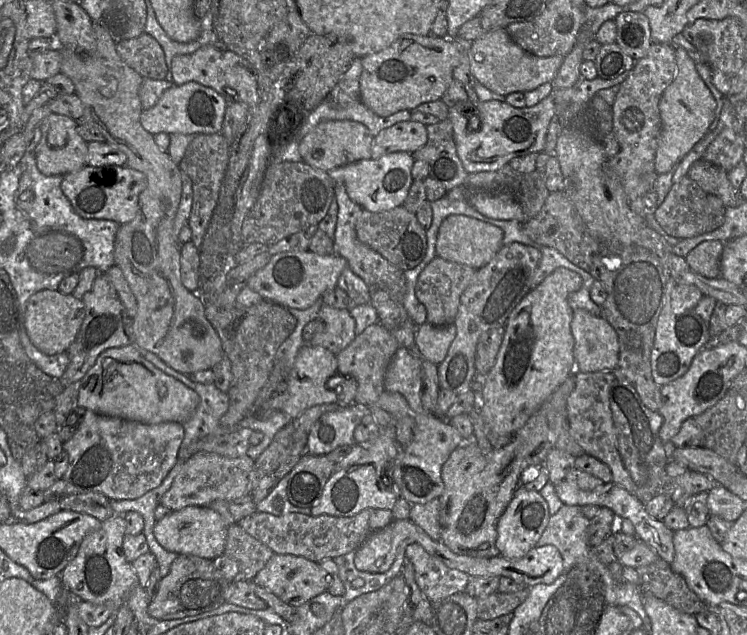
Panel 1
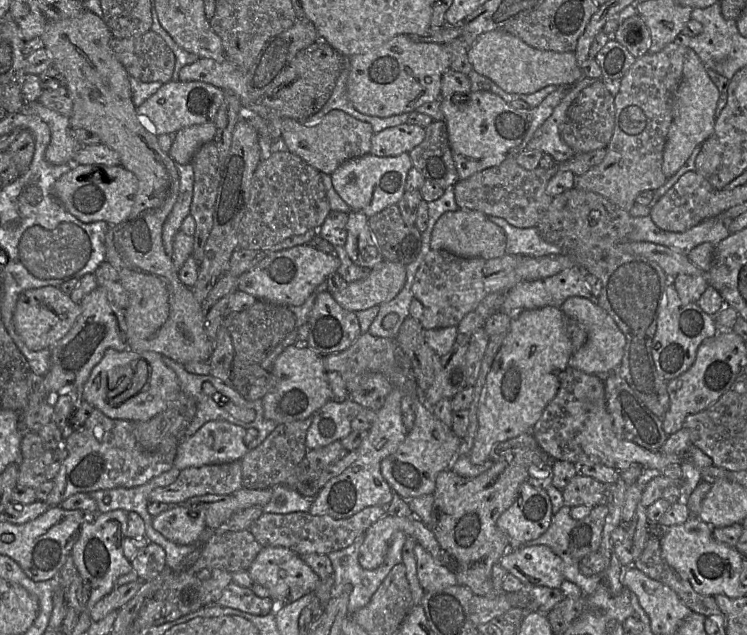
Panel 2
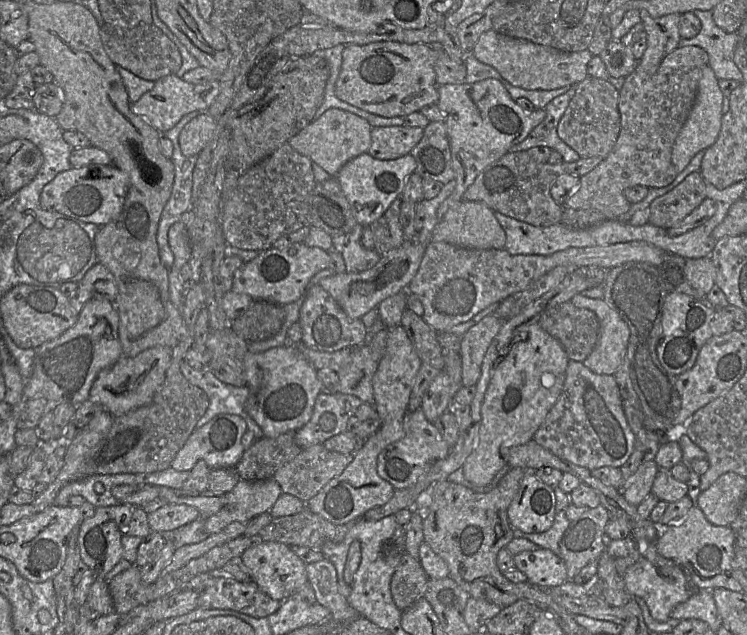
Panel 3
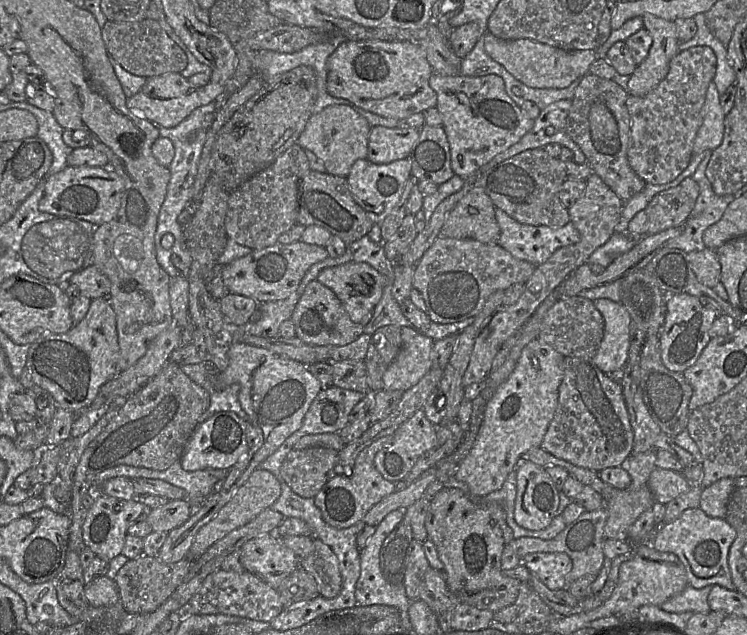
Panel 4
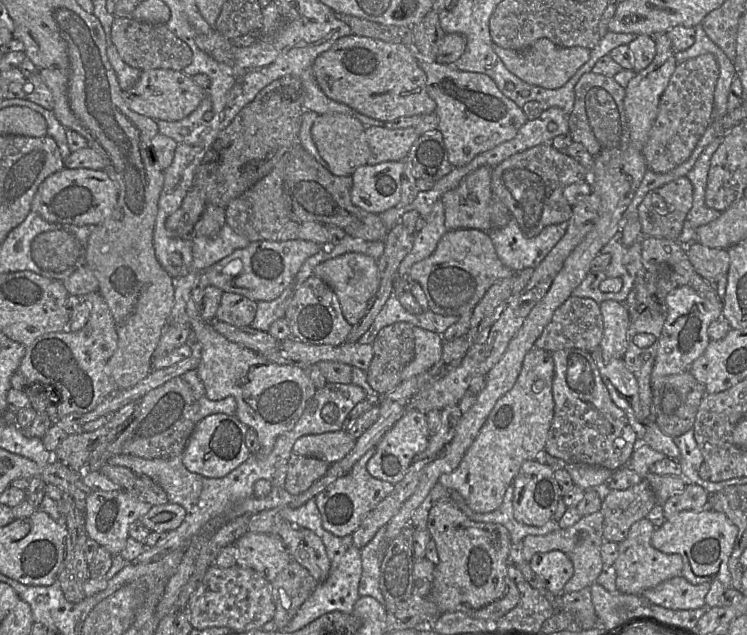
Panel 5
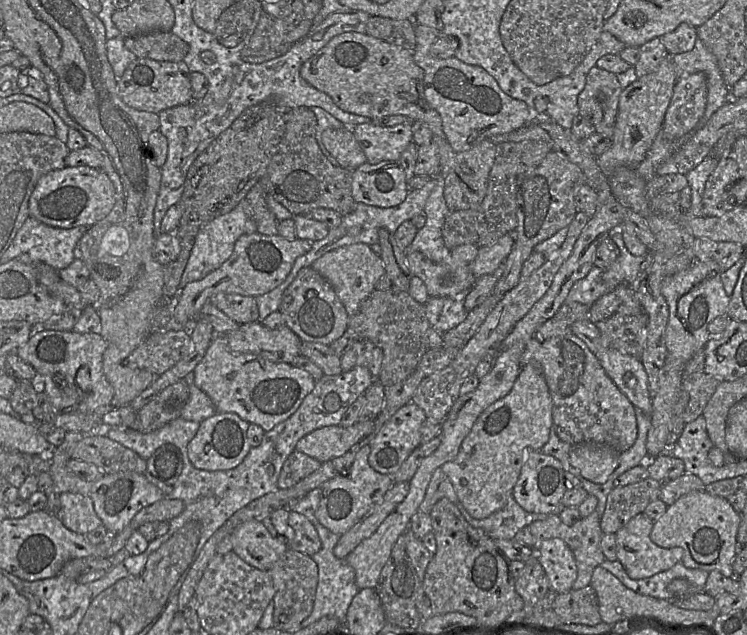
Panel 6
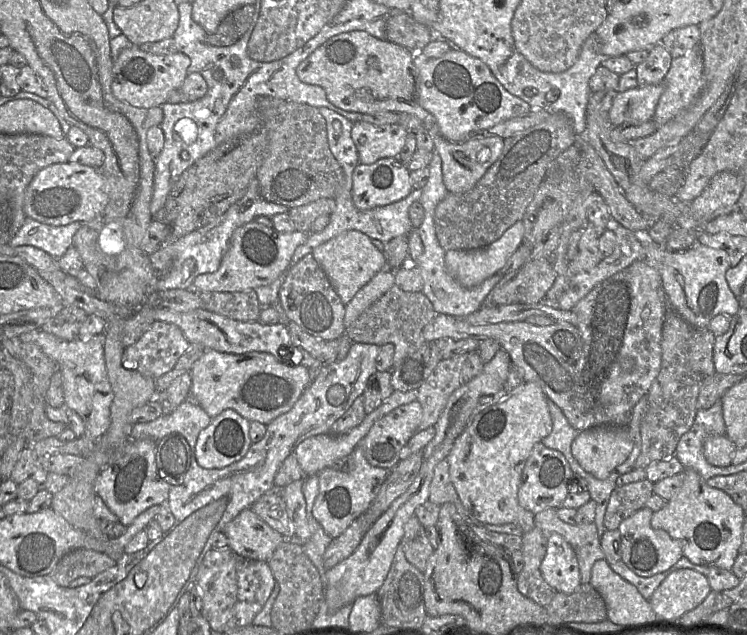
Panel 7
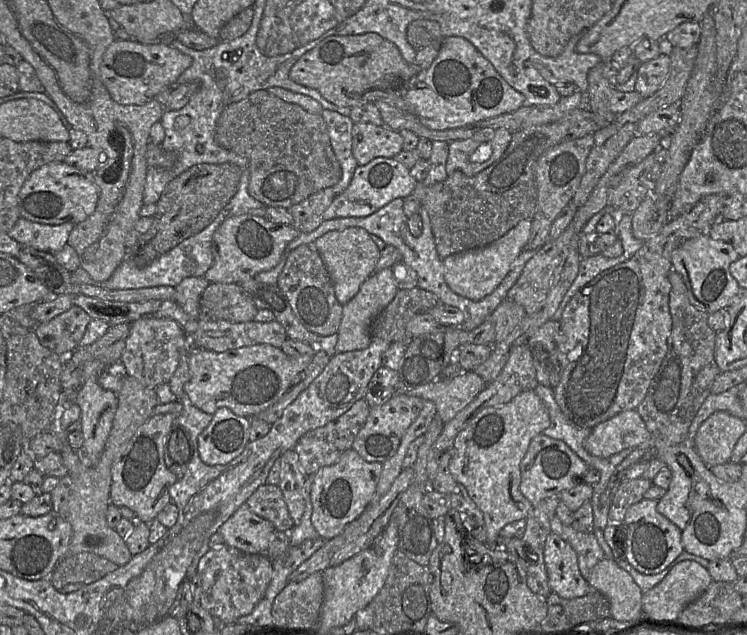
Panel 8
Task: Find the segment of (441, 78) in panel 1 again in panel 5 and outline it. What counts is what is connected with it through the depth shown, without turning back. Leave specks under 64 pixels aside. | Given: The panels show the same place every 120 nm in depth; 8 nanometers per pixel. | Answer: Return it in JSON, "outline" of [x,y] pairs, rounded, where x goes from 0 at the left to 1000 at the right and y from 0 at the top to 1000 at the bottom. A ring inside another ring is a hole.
{"outline":[[[474,54],[456,58],[443,72],[440,79],[432,82],[423,91],[419,99],[419,115],[427,137],[442,156],[456,161],[474,172],[475,175],[503,189],[521,192],[541,183],[576,180],[584,173],[584,161],[572,146],[572,120],[561,102],[560,87],[552,76],[545,74],[537,68],[521,68],[506,61],[498,61],[494,58],[479,57]]]}

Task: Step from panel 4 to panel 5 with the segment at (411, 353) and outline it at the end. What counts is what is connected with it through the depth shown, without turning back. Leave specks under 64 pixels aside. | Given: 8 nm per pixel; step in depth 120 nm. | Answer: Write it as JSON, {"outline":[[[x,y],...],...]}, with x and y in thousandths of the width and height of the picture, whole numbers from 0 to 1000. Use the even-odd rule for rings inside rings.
{"outline":[[[557,513],[553,517],[553,526],[556,561],[537,586],[537,600],[548,598],[560,589],[573,584],[592,561],[594,537],[590,528]]]}

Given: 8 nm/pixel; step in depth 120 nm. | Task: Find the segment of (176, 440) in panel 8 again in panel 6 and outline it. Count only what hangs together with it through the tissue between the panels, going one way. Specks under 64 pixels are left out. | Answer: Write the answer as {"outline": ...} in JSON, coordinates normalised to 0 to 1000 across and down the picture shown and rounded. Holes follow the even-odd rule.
{"outline":[[[229,699],[214,702],[195,724],[197,756],[212,767],[220,781],[228,778],[246,735],[244,712]]]}

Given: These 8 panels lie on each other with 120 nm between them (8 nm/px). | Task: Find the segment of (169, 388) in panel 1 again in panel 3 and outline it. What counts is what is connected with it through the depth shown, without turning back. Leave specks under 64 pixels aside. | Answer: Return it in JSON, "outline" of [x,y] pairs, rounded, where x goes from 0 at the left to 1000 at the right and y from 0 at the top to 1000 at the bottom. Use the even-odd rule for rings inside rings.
{"outline":[[[207,545],[181,562],[163,561],[150,576],[131,587],[122,609],[119,628],[135,636],[153,657],[201,636],[221,598],[222,584],[229,573],[230,554],[229,546]]]}

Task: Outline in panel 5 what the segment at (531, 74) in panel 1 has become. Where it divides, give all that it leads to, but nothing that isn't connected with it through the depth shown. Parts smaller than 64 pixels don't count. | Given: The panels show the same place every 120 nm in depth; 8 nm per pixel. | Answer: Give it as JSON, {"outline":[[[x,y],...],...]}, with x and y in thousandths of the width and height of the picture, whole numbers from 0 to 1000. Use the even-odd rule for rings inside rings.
{"outline":[[[731,60],[719,63],[697,80],[677,77],[660,66],[660,79],[676,106],[695,124],[730,140],[744,140],[756,134],[787,98],[791,82],[782,74],[751,74]]]}

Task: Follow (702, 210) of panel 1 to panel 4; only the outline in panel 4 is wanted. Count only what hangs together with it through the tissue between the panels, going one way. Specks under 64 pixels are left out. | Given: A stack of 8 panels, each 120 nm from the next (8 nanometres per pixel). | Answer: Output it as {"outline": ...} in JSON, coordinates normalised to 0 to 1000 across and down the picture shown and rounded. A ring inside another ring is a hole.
{"outline":[[[926,279],[878,306],[866,326],[866,370],[913,356],[925,339],[936,309],[936,291]]]}

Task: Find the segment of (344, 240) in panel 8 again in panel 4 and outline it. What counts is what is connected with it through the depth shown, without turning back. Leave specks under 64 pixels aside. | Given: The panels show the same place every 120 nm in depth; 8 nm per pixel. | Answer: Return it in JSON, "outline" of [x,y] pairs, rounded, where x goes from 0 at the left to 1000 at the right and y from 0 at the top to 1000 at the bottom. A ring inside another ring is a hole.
{"outline":[[[469,411],[435,422],[423,439],[447,460],[475,509],[498,491],[515,452],[515,438],[489,413]]]}

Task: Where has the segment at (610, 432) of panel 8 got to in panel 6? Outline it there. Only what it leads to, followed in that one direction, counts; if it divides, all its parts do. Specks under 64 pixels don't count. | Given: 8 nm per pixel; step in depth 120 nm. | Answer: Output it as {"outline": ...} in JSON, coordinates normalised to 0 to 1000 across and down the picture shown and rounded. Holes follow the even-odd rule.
{"outline":[[[776,699],[763,709],[763,731],[798,762],[810,761],[826,737],[829,712],[814,702]]]}

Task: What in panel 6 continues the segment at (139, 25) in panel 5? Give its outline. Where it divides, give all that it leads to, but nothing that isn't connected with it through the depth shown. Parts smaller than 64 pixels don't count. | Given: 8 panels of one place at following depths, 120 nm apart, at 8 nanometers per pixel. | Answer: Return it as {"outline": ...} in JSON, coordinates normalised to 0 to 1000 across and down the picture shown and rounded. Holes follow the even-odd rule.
{"outline":[[[202,50],[166,58],[166,69],[183,91],[207,96],[246,96],[253,82],[253,71],[230,50]]]}

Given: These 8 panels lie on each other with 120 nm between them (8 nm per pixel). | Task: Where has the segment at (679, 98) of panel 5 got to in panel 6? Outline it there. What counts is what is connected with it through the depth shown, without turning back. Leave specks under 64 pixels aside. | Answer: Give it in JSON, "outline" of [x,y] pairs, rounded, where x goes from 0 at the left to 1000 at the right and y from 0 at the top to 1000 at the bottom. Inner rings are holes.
{"outline":[[[941,113],[906,124],[885,206],[908,219],[924,208],[940,186],[946,164],[946,121]]]}

